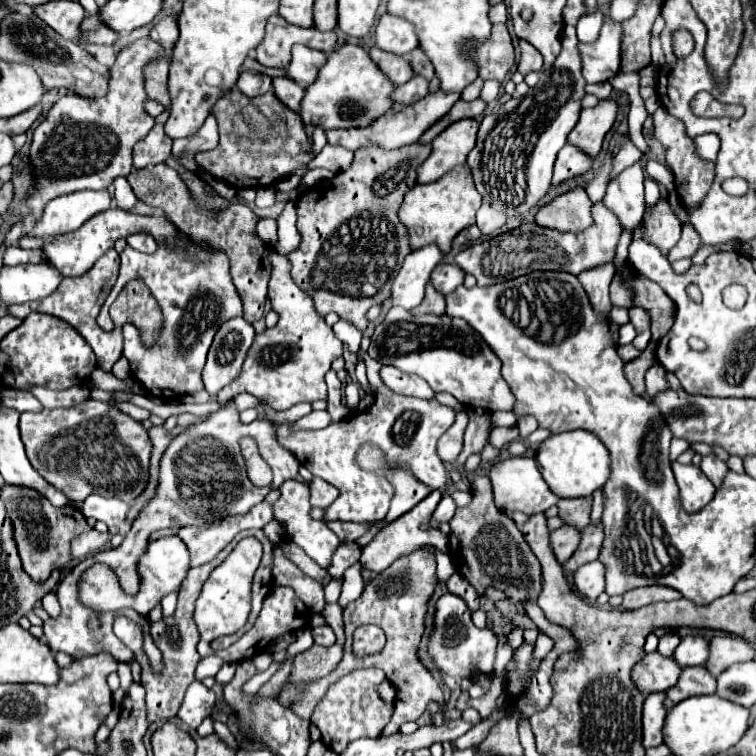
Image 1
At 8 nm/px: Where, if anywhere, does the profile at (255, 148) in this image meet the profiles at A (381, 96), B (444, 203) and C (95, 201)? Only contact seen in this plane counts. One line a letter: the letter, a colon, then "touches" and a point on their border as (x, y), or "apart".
A: touches (301, 118)
B: apart
C: apart

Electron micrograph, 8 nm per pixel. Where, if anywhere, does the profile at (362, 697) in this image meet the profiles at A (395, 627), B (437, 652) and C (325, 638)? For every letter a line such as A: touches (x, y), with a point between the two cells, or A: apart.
A: touches (340, 678)
B: apart
C: apart

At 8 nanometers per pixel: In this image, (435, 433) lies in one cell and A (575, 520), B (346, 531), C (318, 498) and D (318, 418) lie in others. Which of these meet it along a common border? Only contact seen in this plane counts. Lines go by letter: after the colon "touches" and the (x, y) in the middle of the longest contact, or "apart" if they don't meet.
A: apart
B: touches (347, 521)
C: touches (332, 485)
D: touches (310, 429)

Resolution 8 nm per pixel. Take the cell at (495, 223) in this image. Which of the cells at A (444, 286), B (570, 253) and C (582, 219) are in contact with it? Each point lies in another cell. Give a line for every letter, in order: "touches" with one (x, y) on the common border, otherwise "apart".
A: apart
B: touches (491, 235)
C: apart

